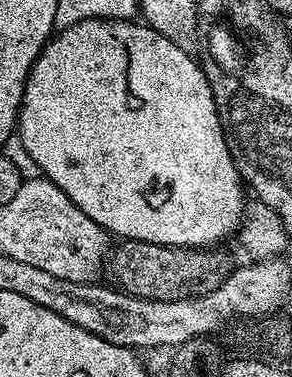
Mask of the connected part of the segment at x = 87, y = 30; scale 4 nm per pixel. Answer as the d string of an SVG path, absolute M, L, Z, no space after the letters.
M86 16L82 22L68 26L66 30L54 33L45 43L41 54L29 70L25 81L25 91L21 97L21 109L17 116L16 133L21 139L23 148L39 164L42 175L56 184L72 202L78 206L95 224L99 224L118 239L130 242L146 242L160 246L191 246L194 248L209 248L220 240L224 234L238 229L243 217L243 209L247 198L241 195L243 179L237 173L237 165L231 156L230 141L221 127L221 118L217 115L213 87L209 85L208 73L197 63L194 55L183 52L167 36L159 36L149 26L137 20L122 20L119 18L95 18Z

